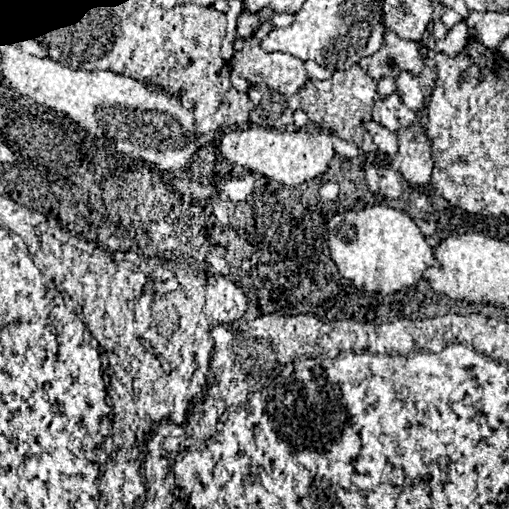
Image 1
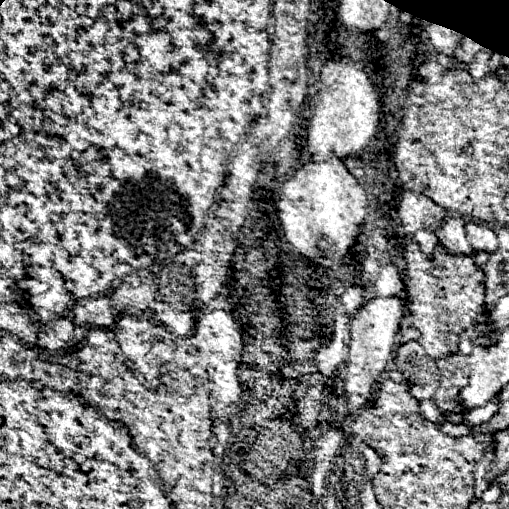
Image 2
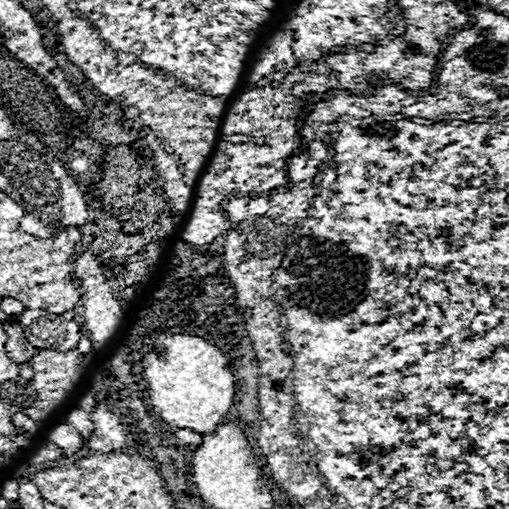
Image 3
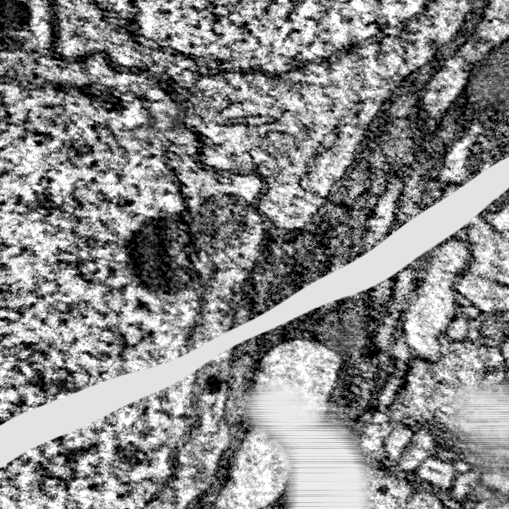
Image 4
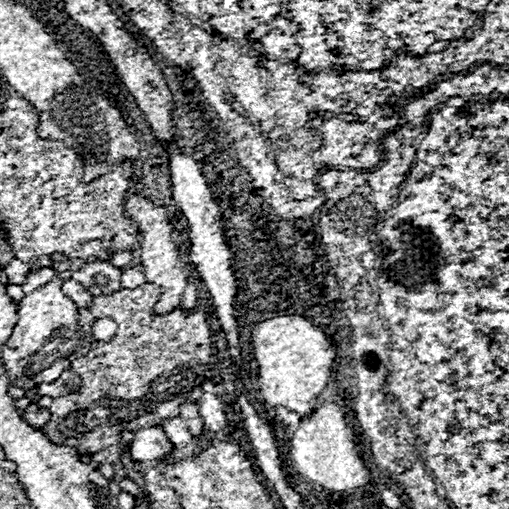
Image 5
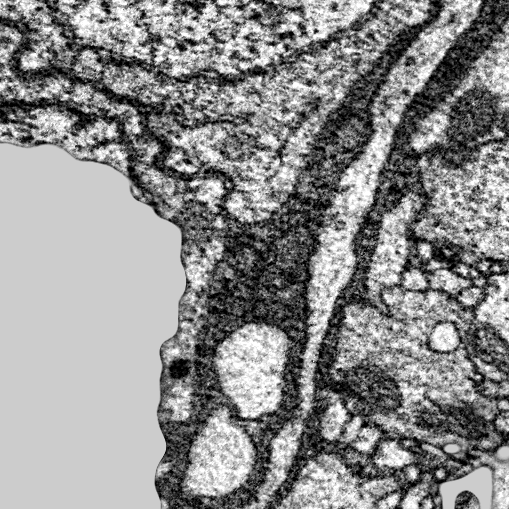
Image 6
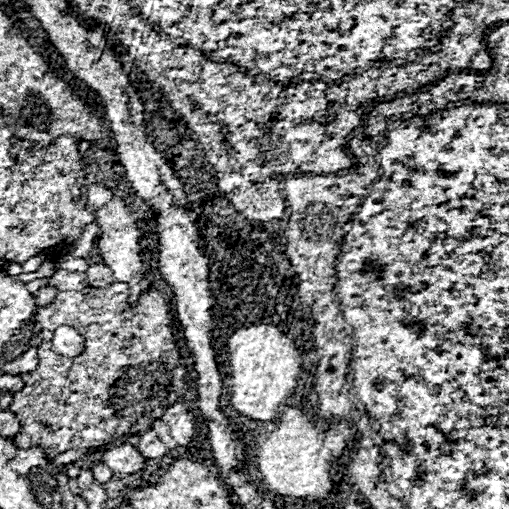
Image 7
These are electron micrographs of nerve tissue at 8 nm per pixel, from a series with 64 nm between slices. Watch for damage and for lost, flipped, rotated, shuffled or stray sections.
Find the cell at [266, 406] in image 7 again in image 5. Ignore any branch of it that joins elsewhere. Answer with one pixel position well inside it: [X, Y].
[295, 360]

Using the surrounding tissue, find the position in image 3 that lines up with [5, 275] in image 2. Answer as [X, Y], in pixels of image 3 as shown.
[403, 142]

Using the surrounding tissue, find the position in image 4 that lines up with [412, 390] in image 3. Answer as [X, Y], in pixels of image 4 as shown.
[76, 357]

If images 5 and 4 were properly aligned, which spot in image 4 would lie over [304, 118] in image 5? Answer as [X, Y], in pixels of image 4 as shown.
[277, 123]

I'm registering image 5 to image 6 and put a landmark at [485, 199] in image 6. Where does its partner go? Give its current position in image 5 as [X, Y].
[64, 195]

